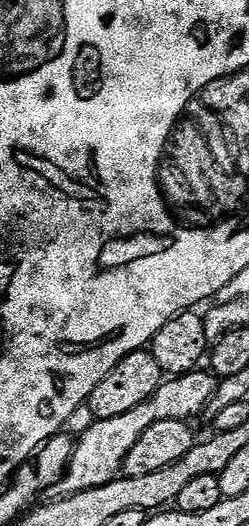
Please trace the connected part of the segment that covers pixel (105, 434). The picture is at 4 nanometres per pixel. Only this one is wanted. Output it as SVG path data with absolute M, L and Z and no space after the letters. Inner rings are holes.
M197 369L161 383L160 388L135 409L130 409L118 417L96 420L94 425L90 425L90 429L86 429L86 433L82 433L75 440L68 469L52 487L48 488L47 498L61 499L67 495L82 493L86 489L98 489L98 485L106 485L117 478L123 472L130 449L134 449L134 441L138 441L138 437L142 437L142 433L150 429L150 425L167 419L192 421L195 415L199 416L203 412L216 385L217 380L207 370Z

